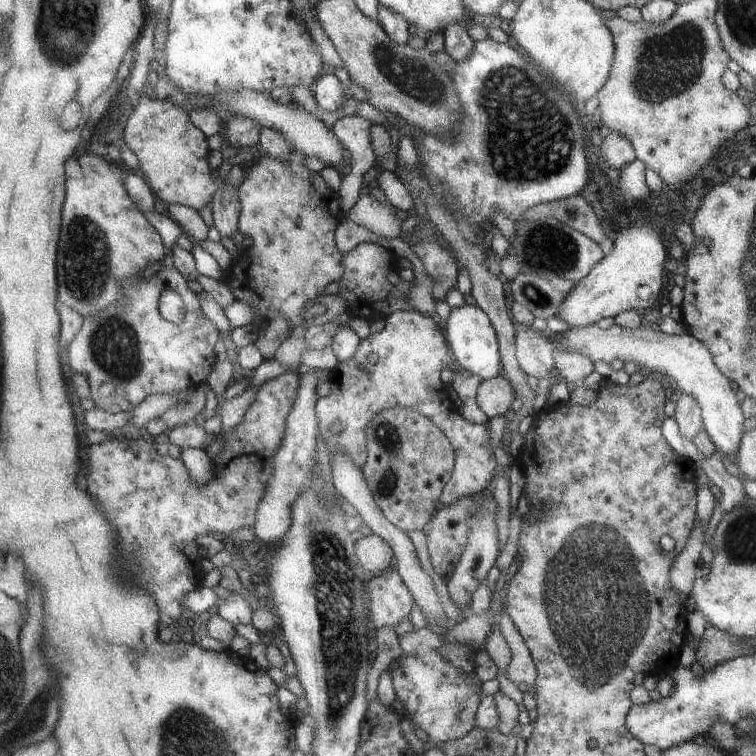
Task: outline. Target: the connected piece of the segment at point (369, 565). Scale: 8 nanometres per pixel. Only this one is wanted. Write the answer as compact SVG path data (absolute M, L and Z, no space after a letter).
M371 533L357 541L355 554L359 558L359 564L365 572L380 574L387 572L396 558L393 547L378 534Z

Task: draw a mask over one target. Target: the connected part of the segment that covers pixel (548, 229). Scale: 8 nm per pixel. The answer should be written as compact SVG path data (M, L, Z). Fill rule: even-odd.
M541 216L527 222L520 220L515 229L516 234L510 252L516 256L517 262L524 270L546 272L548 275L575 284L585 278L591 268L605 255L593 240L556 218Z

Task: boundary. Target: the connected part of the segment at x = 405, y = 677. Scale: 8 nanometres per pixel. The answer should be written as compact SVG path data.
M438 650L429 651L422 658L401 658L390 670L393 672L396 695L404 705L414 728L421 727L435 742L448 743L465 738L476 727L477 712L484 697L483 682L476 673L469 676L457 666L453 666Z

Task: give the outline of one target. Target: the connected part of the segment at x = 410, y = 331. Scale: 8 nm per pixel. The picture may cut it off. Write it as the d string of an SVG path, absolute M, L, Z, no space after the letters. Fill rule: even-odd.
M417 310L397 311L385 320L382 331L361 341L355 358L335 364L336 378L333 392L320 397L315 410L319 420L319 436L329 451L330 464L335 452L347 452L353 462L363 469L368 459L367 426L383 410L397 405L421 412L431 418L444 430L456 450L456 468L453 480L444 488L440 507L473 496L481 490L490 489L495 474L500 469L493 454L487 423L473 424L463 418L459 403L454 399L452 389L441 380L441 370L458 367L444 328L441 328L425 313ZM335 422L343 424L343 432L337 436L331 432Z

